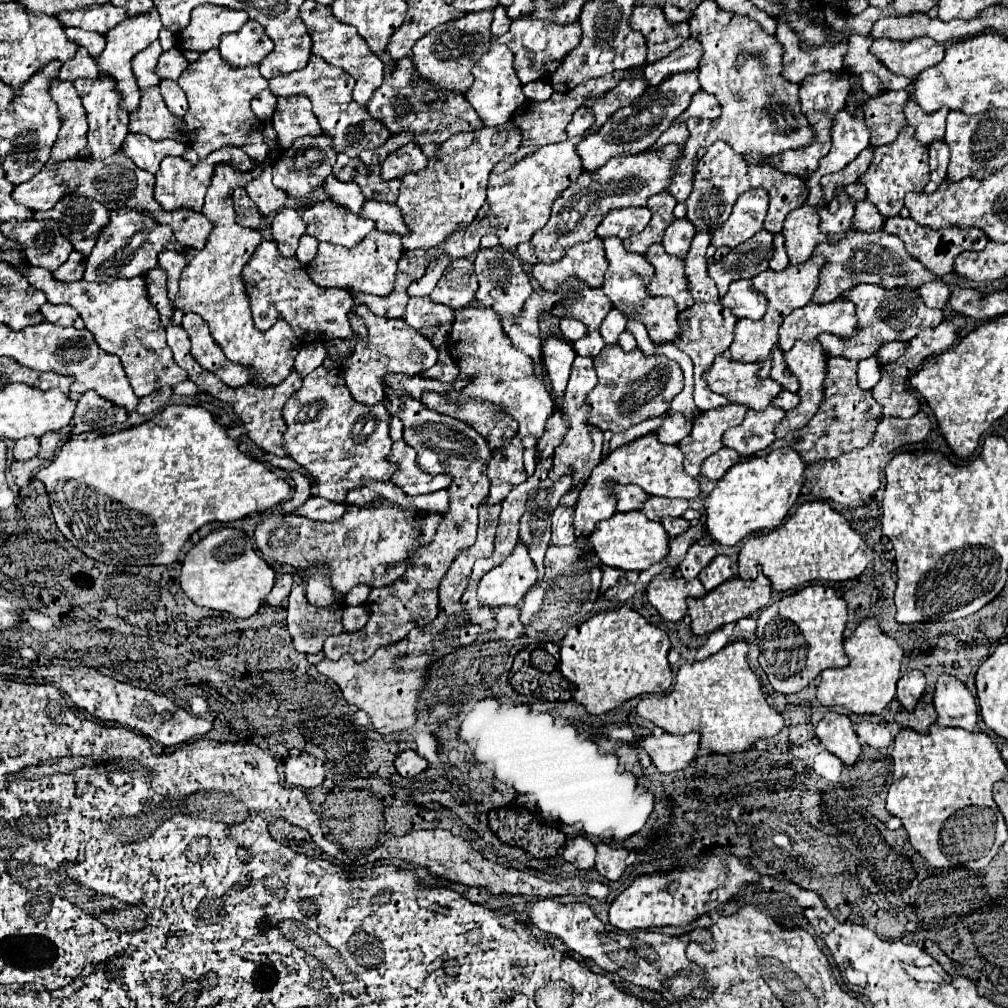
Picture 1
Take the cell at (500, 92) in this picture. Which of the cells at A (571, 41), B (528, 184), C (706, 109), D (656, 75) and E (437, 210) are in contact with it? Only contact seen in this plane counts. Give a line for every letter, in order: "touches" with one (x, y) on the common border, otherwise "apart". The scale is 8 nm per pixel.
A: touches (513, 59)
B: apart
C: apart
D: apart
E: touches (497, 125)

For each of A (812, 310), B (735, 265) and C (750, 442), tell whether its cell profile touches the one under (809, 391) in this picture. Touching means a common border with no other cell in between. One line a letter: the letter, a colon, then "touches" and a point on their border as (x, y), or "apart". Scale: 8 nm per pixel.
A: touches (802, 341)
B: apart
C: touches (776, 425)

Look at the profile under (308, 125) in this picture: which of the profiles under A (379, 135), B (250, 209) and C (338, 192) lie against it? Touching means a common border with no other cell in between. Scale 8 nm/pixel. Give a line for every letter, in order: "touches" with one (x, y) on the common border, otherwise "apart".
A: touches (311, 106)
B: apart
C: apart

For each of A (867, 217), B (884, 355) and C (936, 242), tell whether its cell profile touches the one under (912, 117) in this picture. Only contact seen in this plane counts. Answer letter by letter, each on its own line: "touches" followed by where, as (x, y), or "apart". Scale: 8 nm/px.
A: apart
B: apart
C: apart

